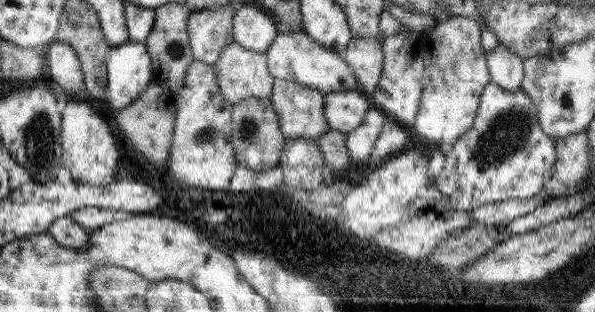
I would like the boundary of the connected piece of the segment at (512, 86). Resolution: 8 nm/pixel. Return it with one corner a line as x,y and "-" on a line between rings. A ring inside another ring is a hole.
499,45
487,52
486,55
490,82
500,85
508,92
521,88
523,74
523,60
503,45

